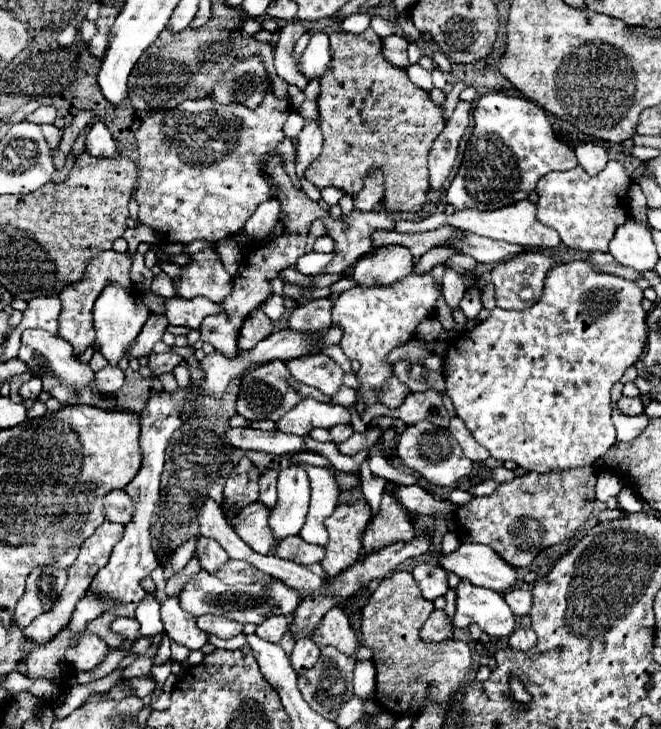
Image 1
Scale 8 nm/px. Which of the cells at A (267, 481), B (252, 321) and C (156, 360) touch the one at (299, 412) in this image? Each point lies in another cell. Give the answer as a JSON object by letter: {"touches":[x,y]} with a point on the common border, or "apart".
{"A":"apart","B":"apart","C":"apart"}

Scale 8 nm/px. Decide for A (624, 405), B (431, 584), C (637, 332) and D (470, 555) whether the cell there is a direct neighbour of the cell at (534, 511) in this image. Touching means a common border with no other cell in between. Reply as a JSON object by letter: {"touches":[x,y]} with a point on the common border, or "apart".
{"A":"apart","B":"apart","C":{"touches":[560,470]},"D":{"touches":[493,551]}}

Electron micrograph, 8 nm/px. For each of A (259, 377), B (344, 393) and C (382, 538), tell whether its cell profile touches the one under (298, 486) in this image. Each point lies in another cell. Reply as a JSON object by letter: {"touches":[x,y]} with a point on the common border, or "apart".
{"A":"apart","B":"apart","C":"apart"}

